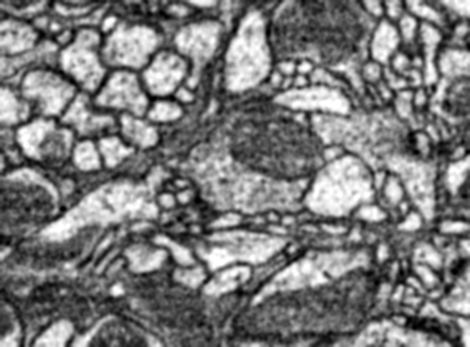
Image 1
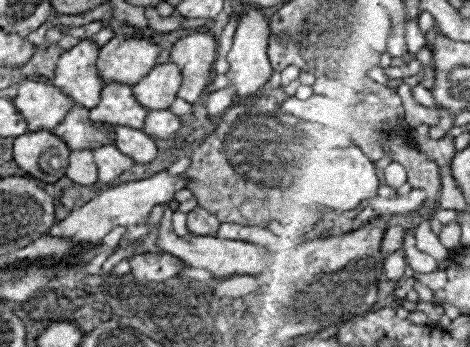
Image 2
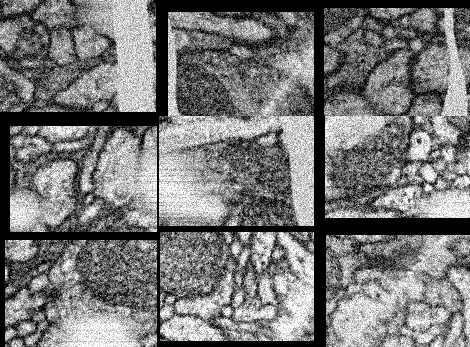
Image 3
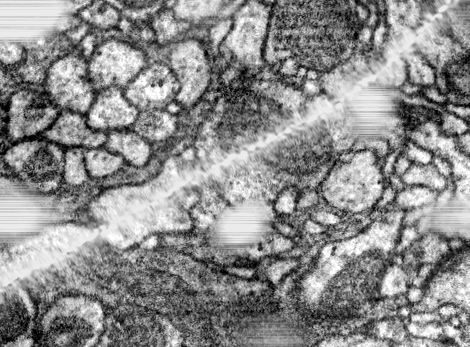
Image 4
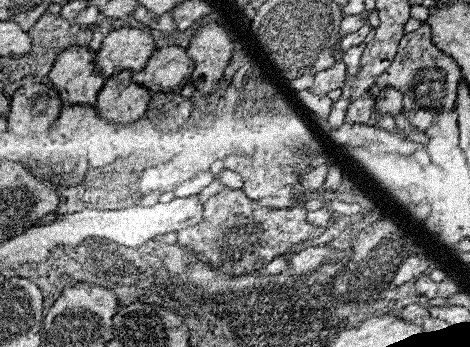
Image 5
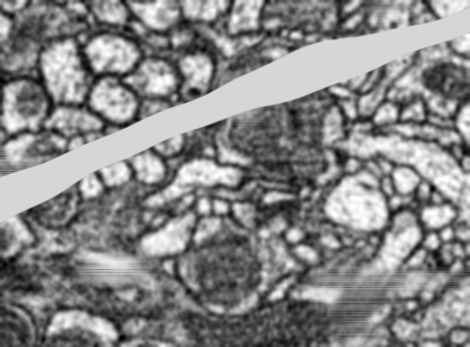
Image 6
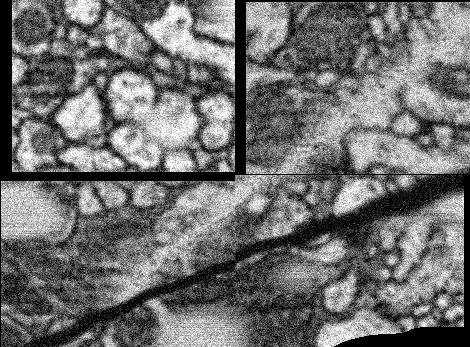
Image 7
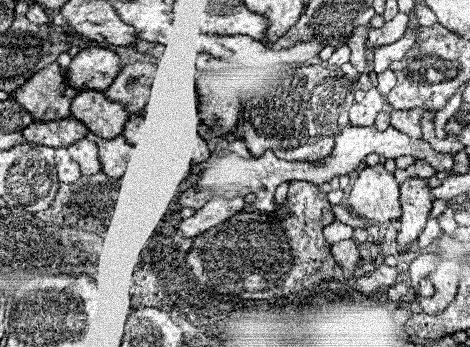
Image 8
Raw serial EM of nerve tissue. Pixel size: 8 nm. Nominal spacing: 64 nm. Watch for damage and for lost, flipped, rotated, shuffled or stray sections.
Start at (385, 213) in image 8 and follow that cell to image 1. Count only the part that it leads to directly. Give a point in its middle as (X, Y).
(338, 189)

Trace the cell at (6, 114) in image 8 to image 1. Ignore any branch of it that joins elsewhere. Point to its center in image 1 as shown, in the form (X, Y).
(52, 94)

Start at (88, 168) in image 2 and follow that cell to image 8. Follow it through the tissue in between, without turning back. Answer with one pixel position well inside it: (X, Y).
(68, 171)

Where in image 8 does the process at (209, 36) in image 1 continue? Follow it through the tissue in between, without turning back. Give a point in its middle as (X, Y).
(219, 95)

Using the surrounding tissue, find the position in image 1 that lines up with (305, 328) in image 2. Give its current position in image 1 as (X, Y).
(303, 337)

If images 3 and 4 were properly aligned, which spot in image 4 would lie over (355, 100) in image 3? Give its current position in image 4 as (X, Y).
(42, 90)

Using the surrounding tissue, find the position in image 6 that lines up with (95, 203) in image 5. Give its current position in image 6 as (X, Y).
(86, 234)

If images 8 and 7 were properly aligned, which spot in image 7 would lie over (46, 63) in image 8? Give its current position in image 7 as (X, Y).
(81, 89)

